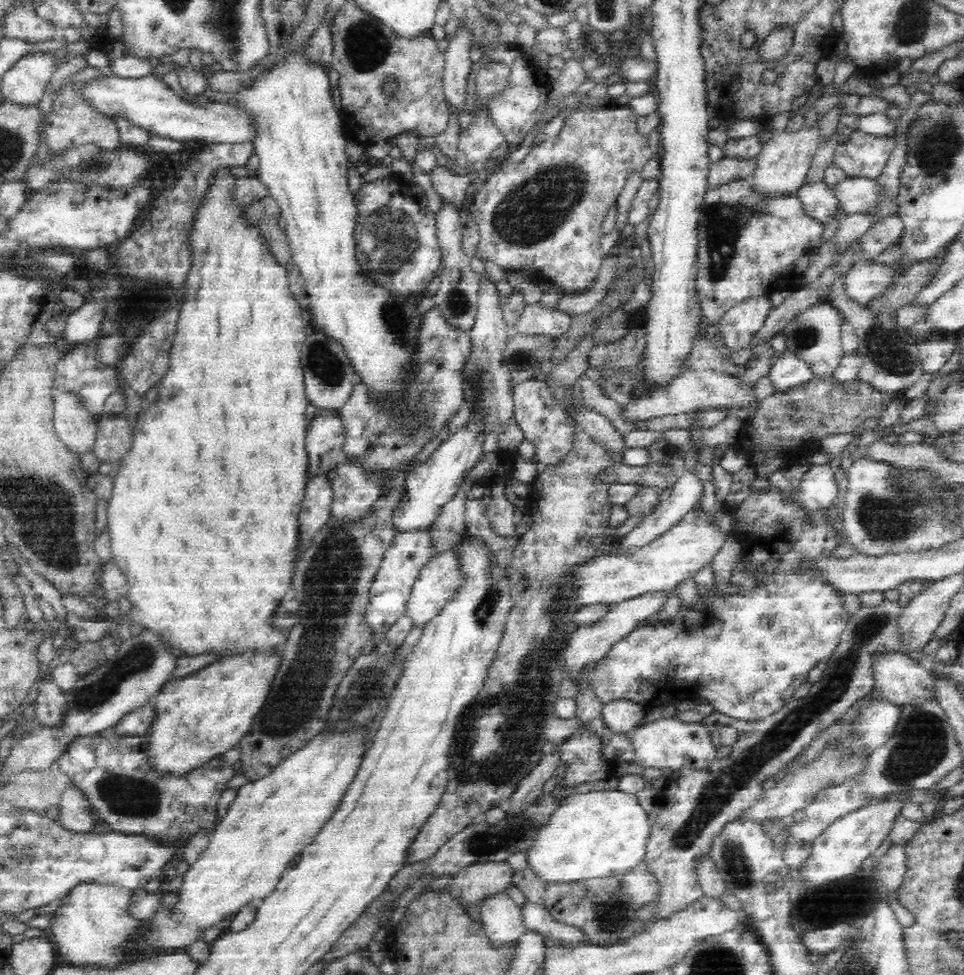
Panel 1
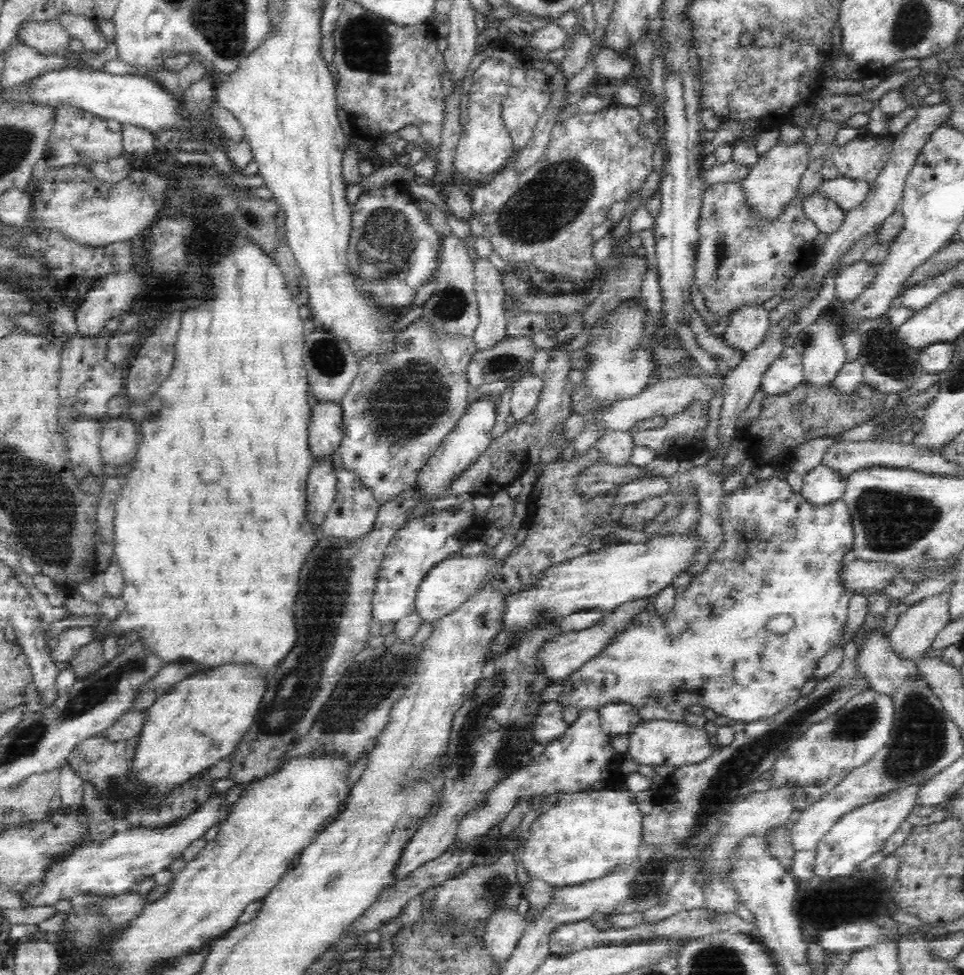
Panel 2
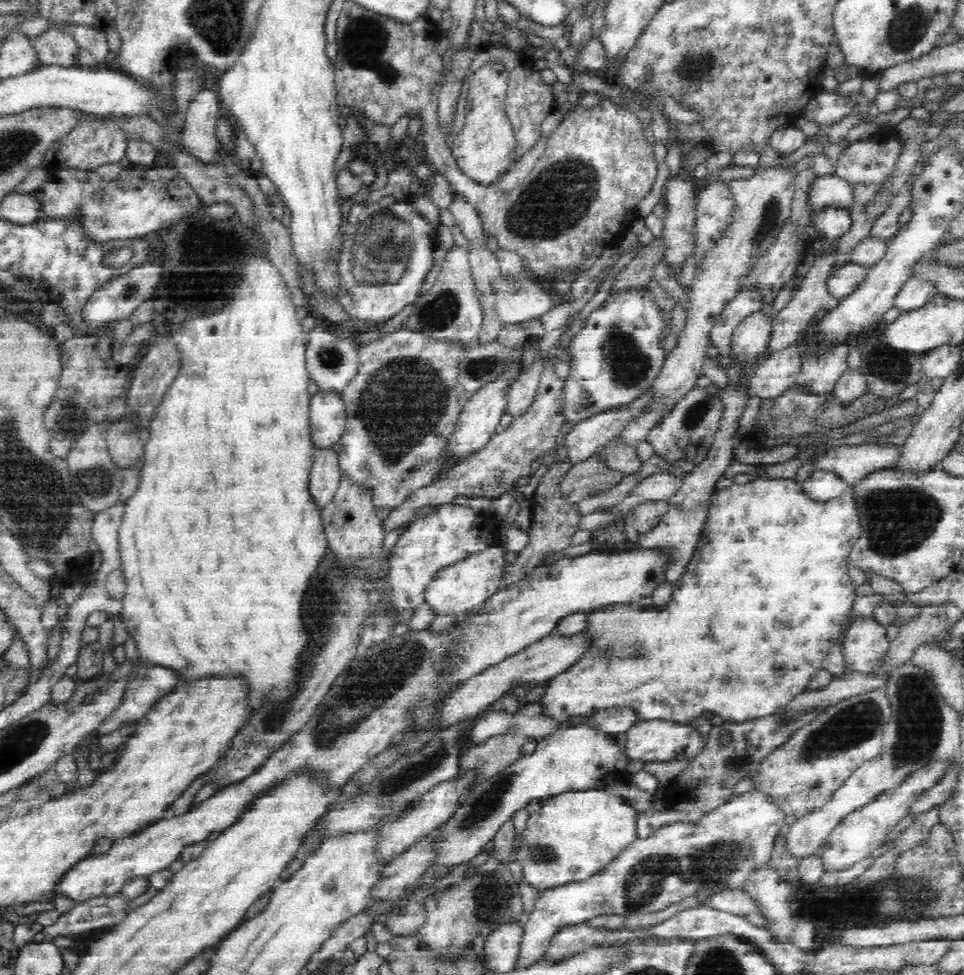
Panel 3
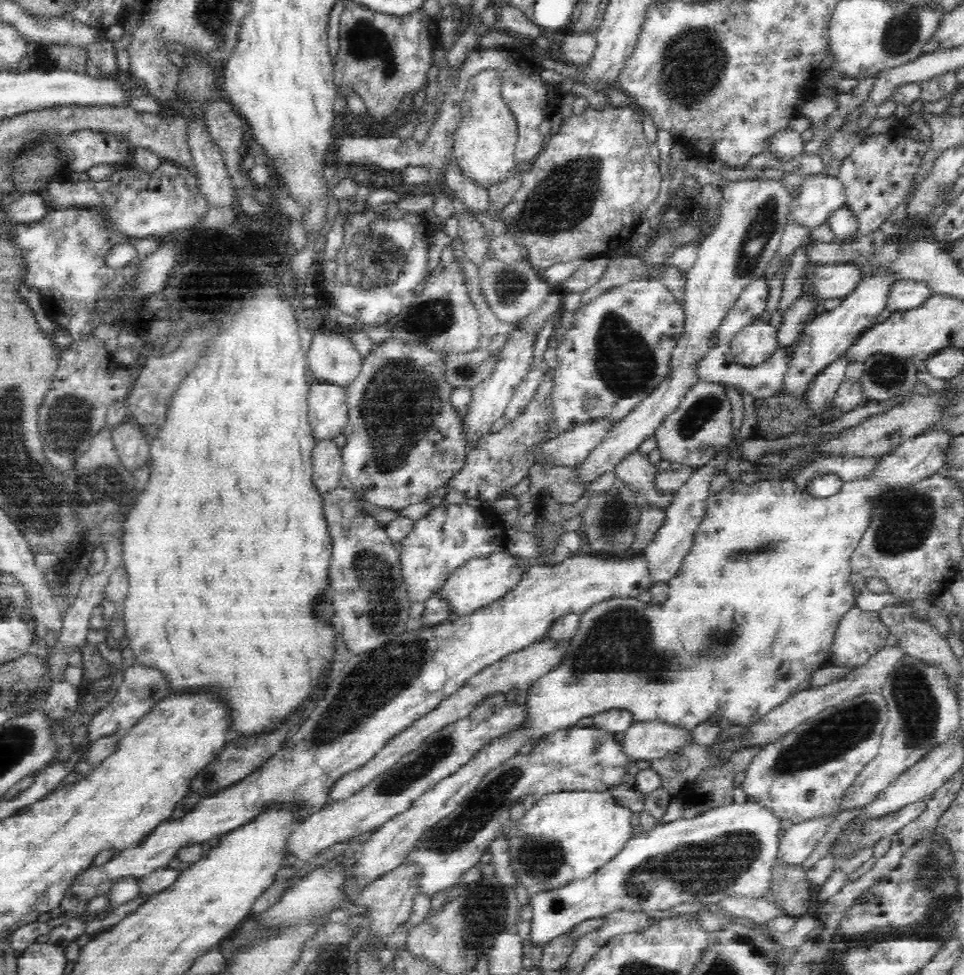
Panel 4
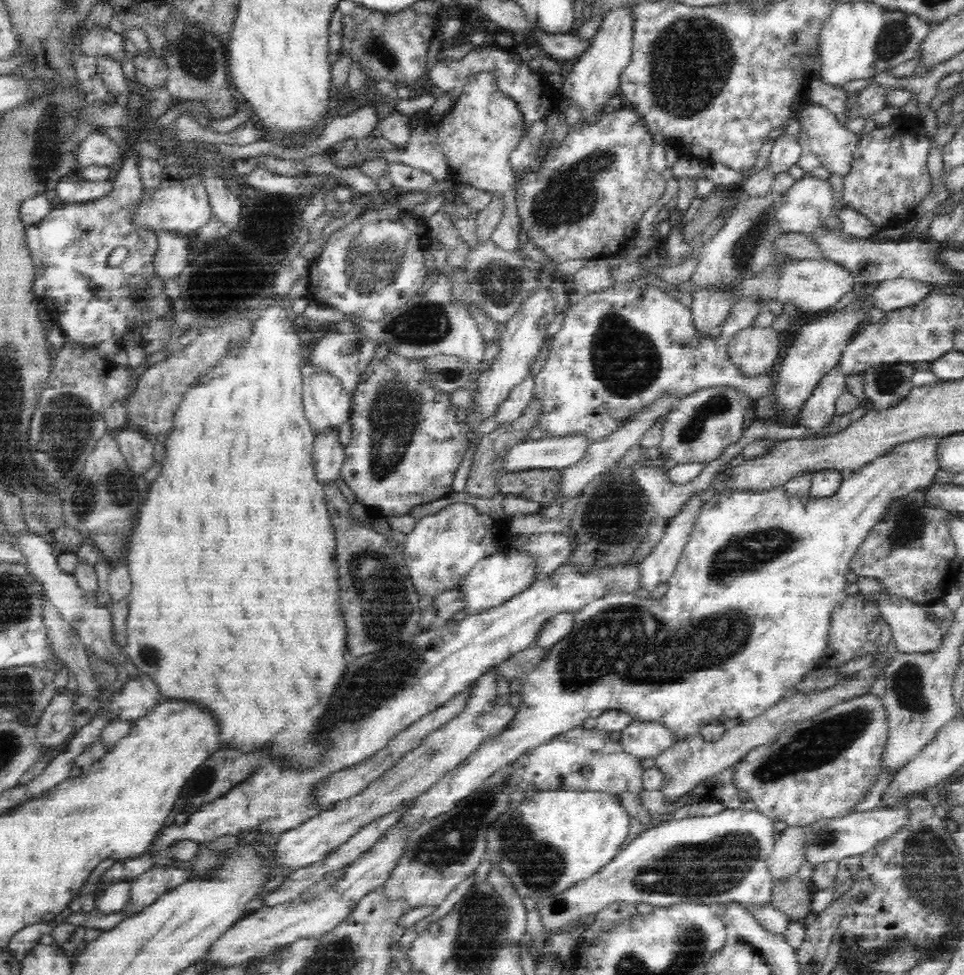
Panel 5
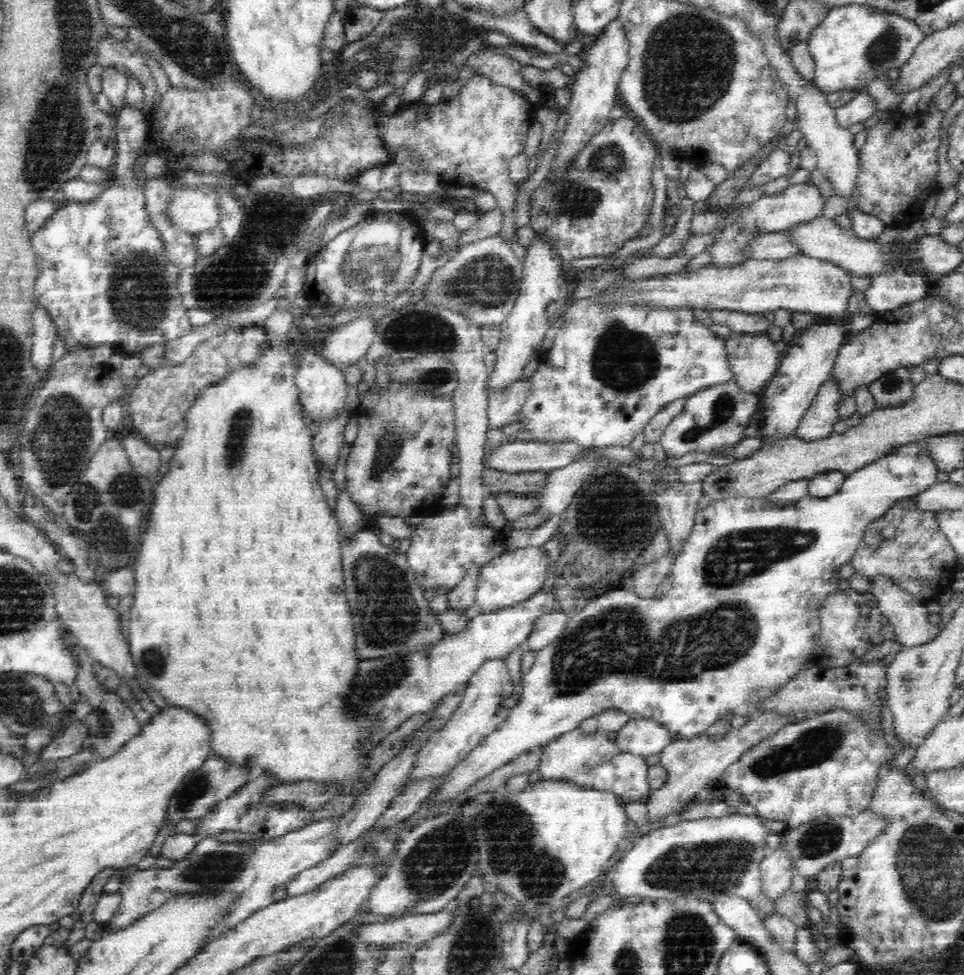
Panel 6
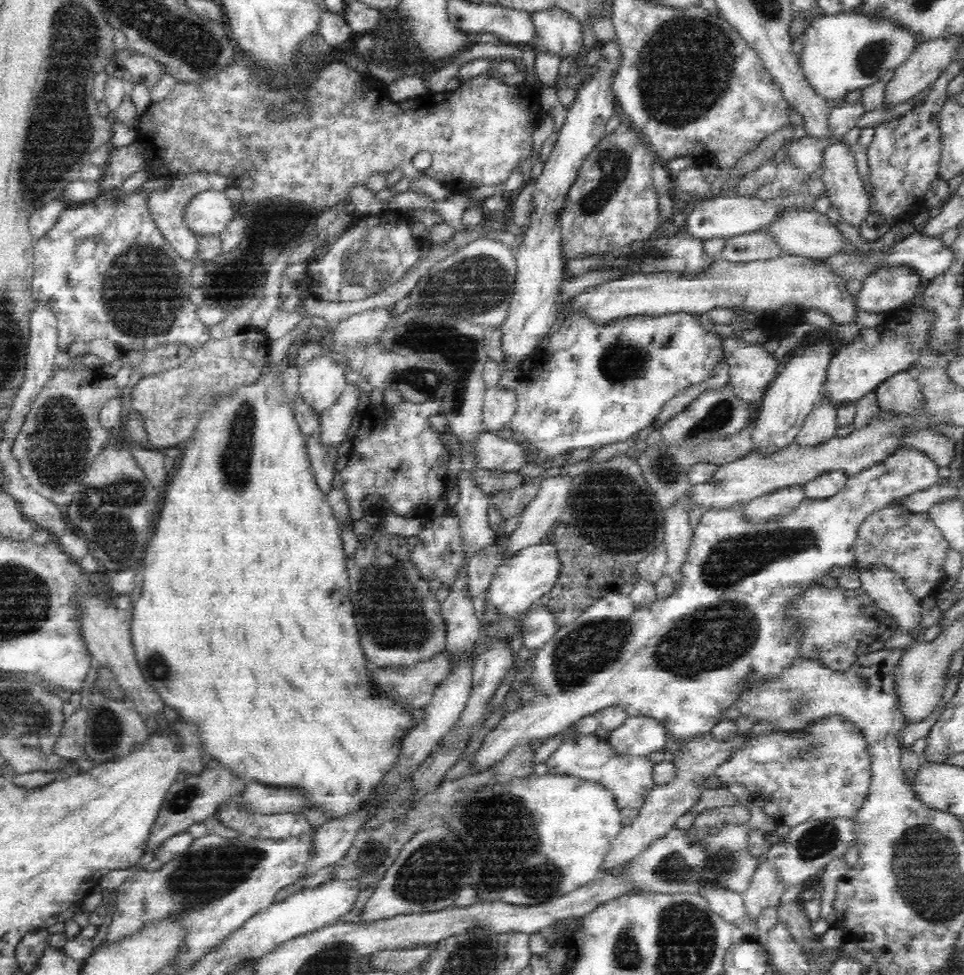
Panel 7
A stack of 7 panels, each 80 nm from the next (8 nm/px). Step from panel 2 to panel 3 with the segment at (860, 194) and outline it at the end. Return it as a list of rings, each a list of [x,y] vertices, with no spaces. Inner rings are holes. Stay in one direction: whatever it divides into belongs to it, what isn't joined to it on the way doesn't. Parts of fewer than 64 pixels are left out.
[[[836,174],[818,177],[812,185],[809,204],[833,204],[850,209],[857,201],[855,183]]]

